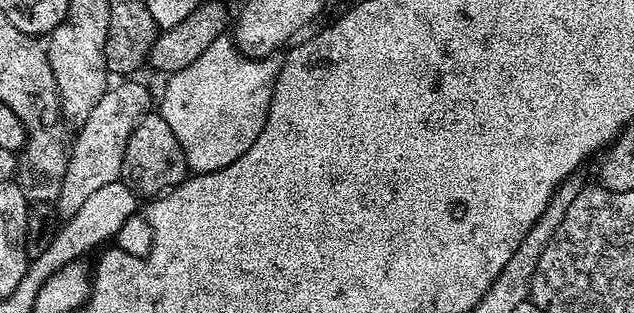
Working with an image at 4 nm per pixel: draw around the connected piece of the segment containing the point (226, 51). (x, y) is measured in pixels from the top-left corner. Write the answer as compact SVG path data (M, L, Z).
M223 34L216 38L192 62L192 66L184 66L184 70L173 73L166 84L166 89L162 92L162 108L160 114L164 122L172 129L172 134L176 134L176 142L184 150L186 167L191 173L201 174L203 172L215 172L240 158L256 142L260 130L264 130L264 122L268 118L268 110L272 102L274 84L278 81L279 61L274 58L255 58L245 56L239 52L233 39L229 35Z

